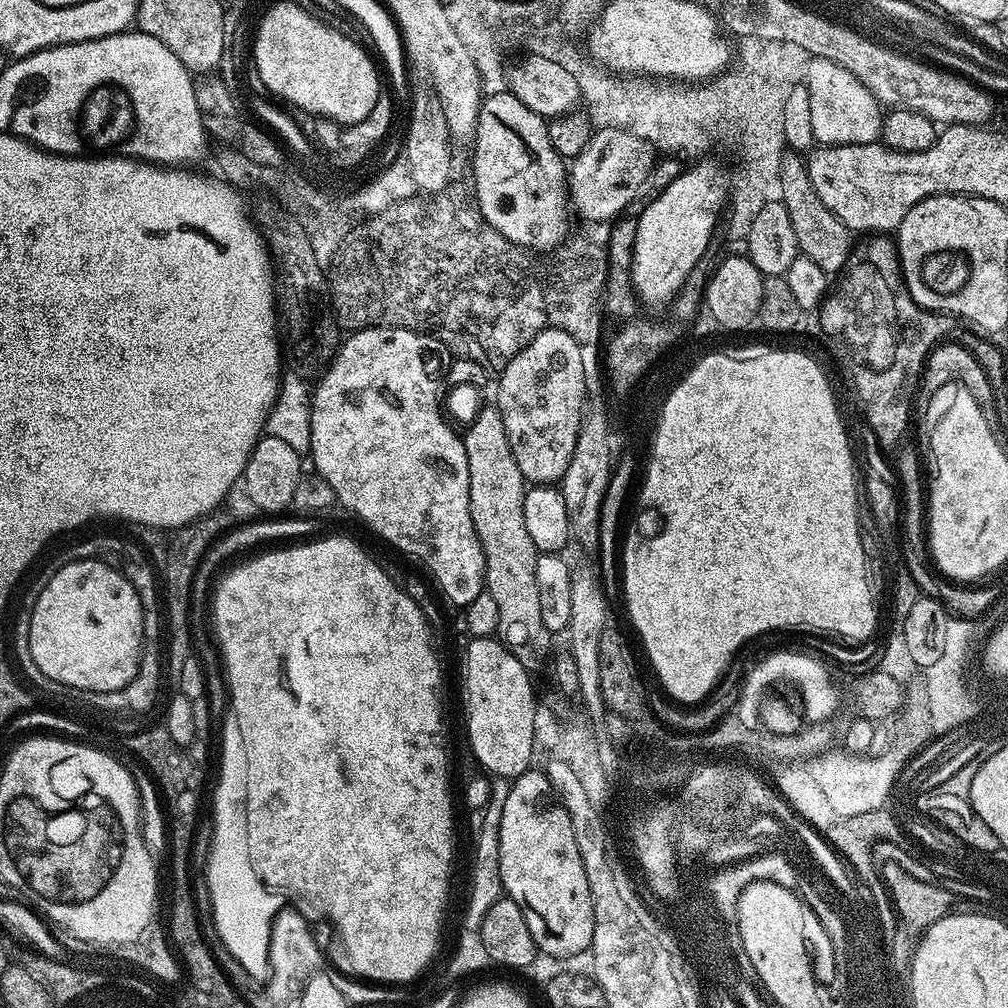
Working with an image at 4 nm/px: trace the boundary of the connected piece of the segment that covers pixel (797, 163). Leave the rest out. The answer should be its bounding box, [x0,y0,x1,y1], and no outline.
[778,146,852,276]

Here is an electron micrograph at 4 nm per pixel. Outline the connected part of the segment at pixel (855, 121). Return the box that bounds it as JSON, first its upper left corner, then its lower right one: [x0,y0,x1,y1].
[804,56,885,145]

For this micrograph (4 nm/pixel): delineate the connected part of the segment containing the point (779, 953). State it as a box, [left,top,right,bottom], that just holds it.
[737,878,820,992]

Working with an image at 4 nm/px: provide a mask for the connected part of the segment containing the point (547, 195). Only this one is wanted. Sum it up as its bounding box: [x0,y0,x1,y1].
[472,90,570,253]

